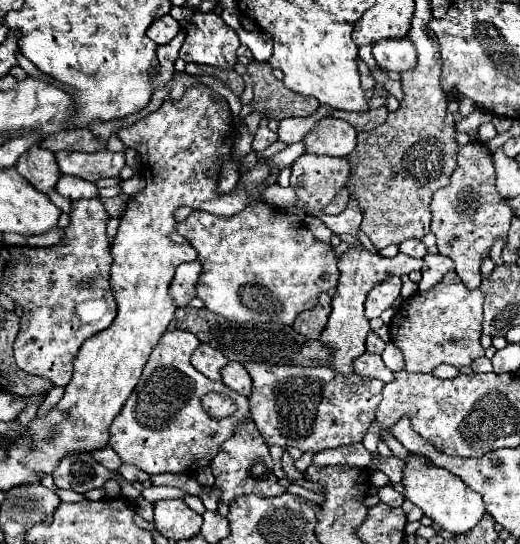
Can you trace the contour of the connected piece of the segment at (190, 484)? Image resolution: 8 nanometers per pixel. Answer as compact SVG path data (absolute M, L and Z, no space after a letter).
M171 472L155 474L155 476L151 476L151 482L153 482L153 486L177 486L193 496L199 496L199 492L203 488L191 474L171 474Z

